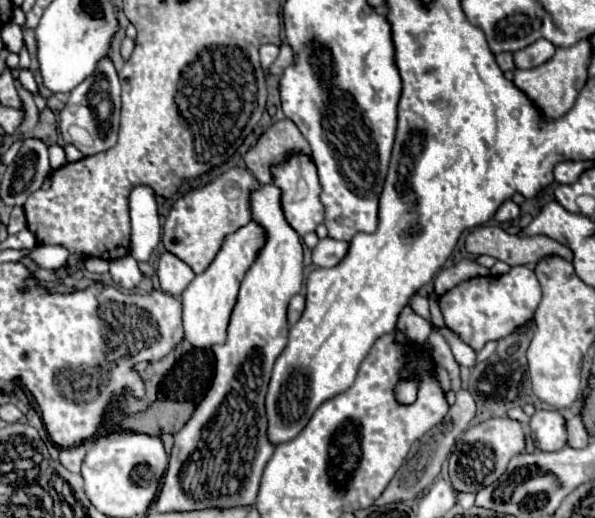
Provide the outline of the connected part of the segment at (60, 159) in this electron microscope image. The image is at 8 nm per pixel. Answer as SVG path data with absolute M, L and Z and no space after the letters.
M54 144L52 148L50 148L50 164L52 164L52 168L56 170L56 168L60 168L60 166L64 166L68 160L66 160L66 152L64 152L64 146L60 146L60 144Z

